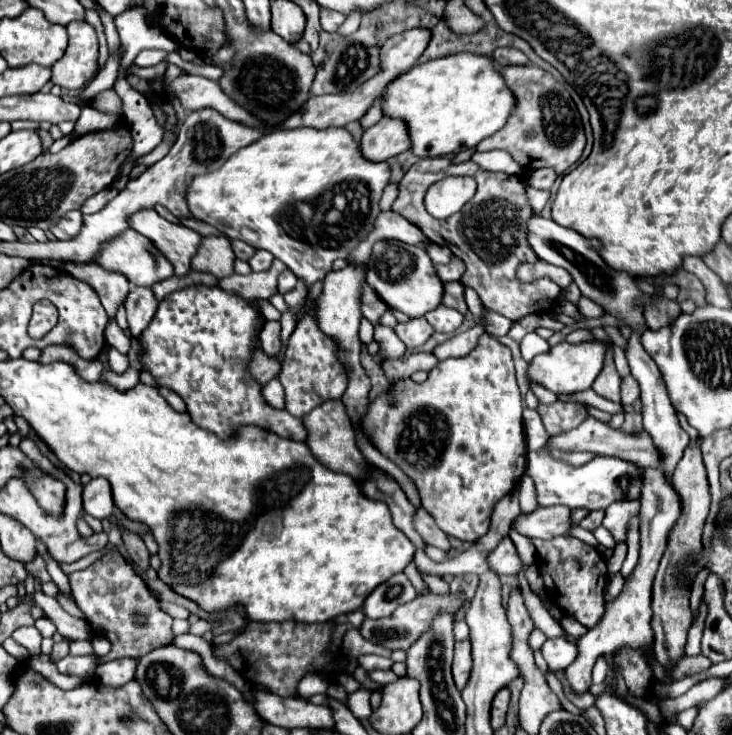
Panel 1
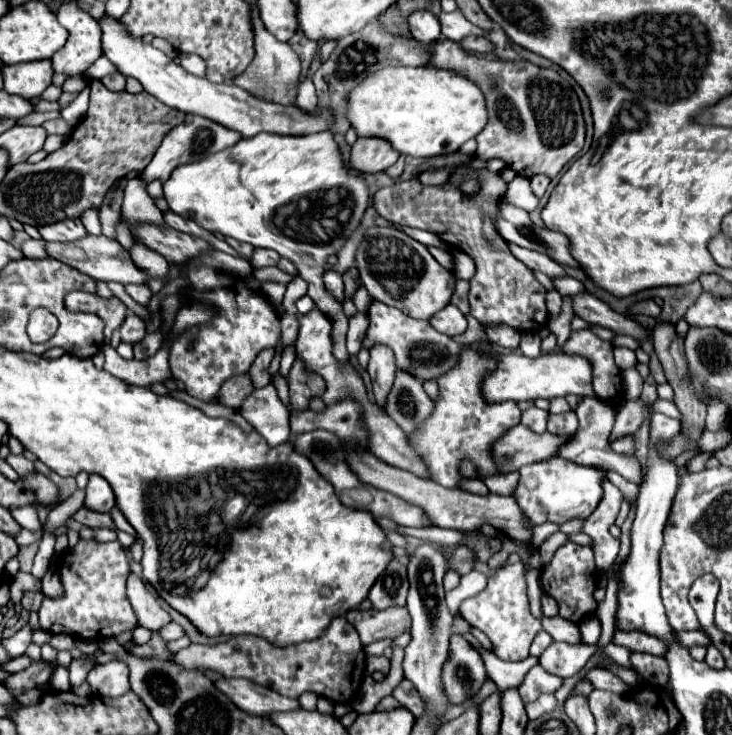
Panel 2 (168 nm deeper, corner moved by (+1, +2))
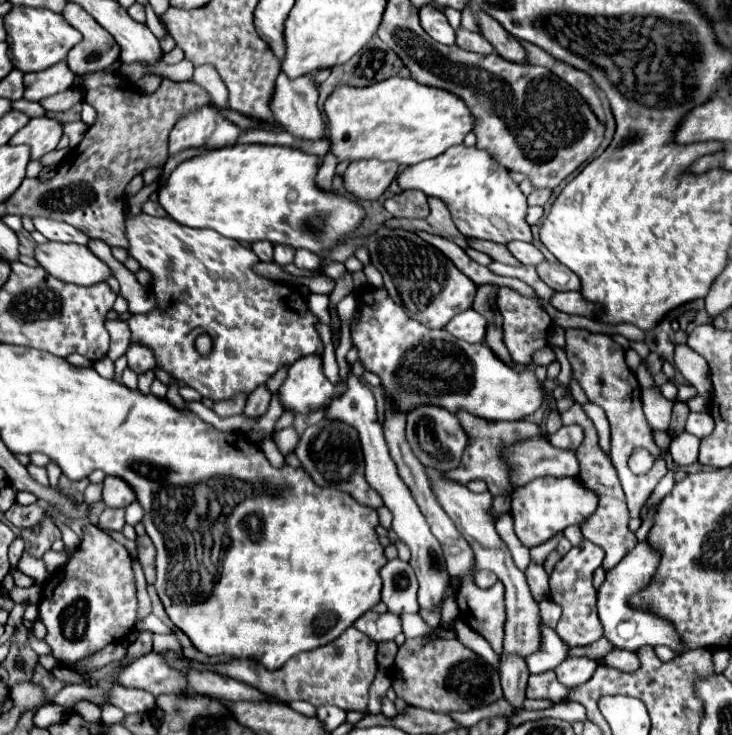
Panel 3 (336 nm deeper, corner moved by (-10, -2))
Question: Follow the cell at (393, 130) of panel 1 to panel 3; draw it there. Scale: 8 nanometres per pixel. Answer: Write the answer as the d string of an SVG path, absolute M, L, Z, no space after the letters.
M378 159L352 161L344 173L346 191L356 199L378 199L396 179L398 165Z

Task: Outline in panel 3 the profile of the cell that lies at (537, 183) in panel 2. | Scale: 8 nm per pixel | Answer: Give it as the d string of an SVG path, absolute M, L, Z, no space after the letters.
M544 187L544 189L534 189L530 195L528 195L528 205L546 205L548 199L552 195L552 189Z

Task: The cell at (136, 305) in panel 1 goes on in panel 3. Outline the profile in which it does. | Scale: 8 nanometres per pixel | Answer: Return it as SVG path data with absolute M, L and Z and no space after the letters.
M132 343L128 347L128 367L136 369L136 373L142 373L142 371L148 371L148 369L154 369L156 367L156 359L154 359L154 353L148 345L140 345L140 343Z

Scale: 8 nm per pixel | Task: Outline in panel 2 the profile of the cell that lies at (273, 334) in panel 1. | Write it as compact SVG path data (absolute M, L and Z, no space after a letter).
M265 349L257 355L255 363L251 365L249 379L253 381L253 389L261 389L261 387L269 385L269 371L267 369L269 369L269 363L271 363L273 355L275 355L275 349Z

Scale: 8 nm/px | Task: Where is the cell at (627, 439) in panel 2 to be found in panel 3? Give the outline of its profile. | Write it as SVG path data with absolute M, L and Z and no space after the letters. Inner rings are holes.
M566 329L566 353L568 361L574 369L574 377L586 391L588 399L602 407L606 411L606 417L610 421L612 431L612 451L610 459L618 471L618 477L622 481L622 489L626 493L630 517L640 517L640 509L658 485L658 481L666 475L666 463L660 457L660 449L652 439L652 427L648 425L644 413L642 413L642 401L640 401L640 385L634 377L634 373L624 363L624 349L614 343L604 333L590 333L586 329ZM644 447L654 457L654 465L646 475L634 475L628 467L628 457L634 449Z

